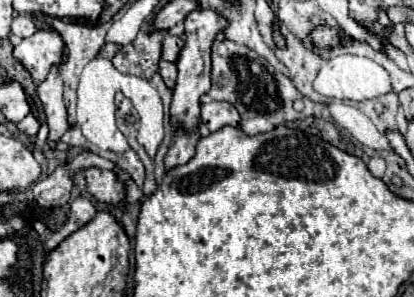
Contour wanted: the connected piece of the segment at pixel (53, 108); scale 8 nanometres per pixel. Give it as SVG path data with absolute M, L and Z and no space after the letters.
M54 65L48 73L48 77L36 87L36 93L44 105L44 113L48 119L48 127L50 127L50 141L58 141L66 129L68 129L68 121L66 121L66 105L64 105L64 97L62 97L62 79L58 73L58 65Z

